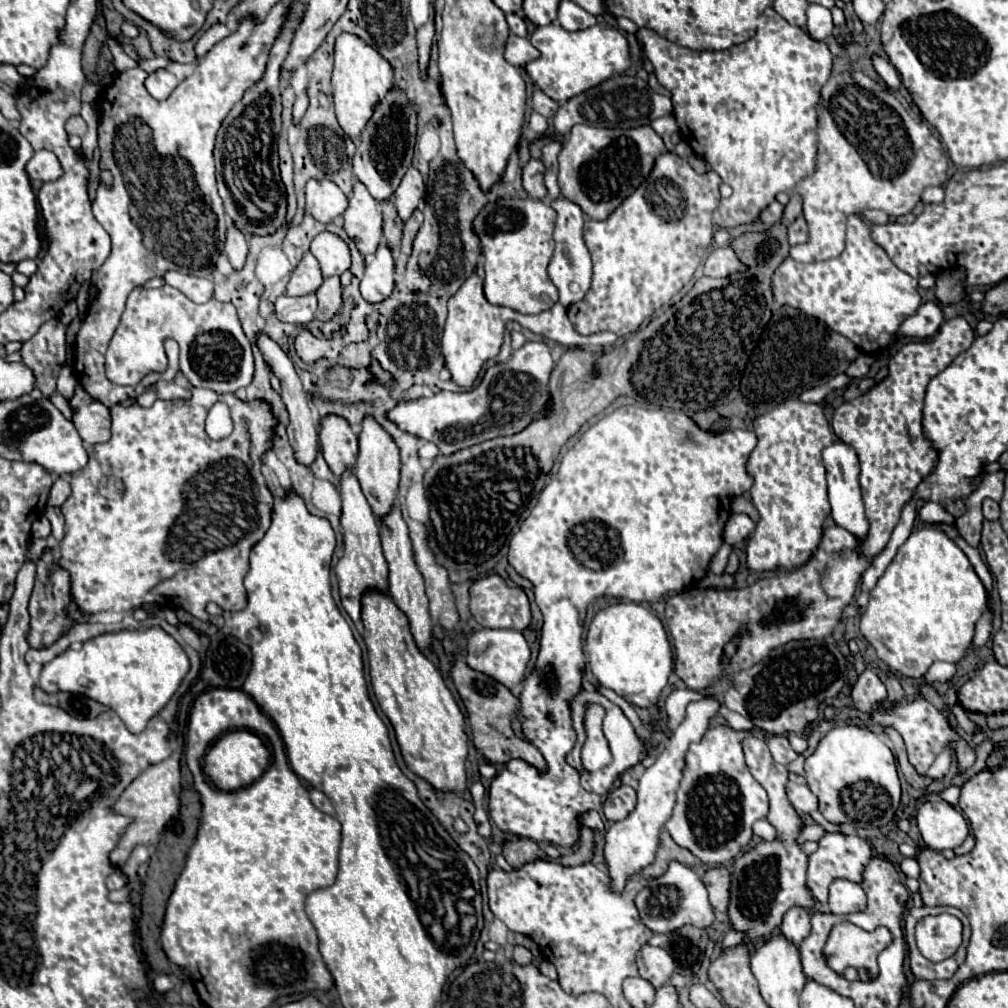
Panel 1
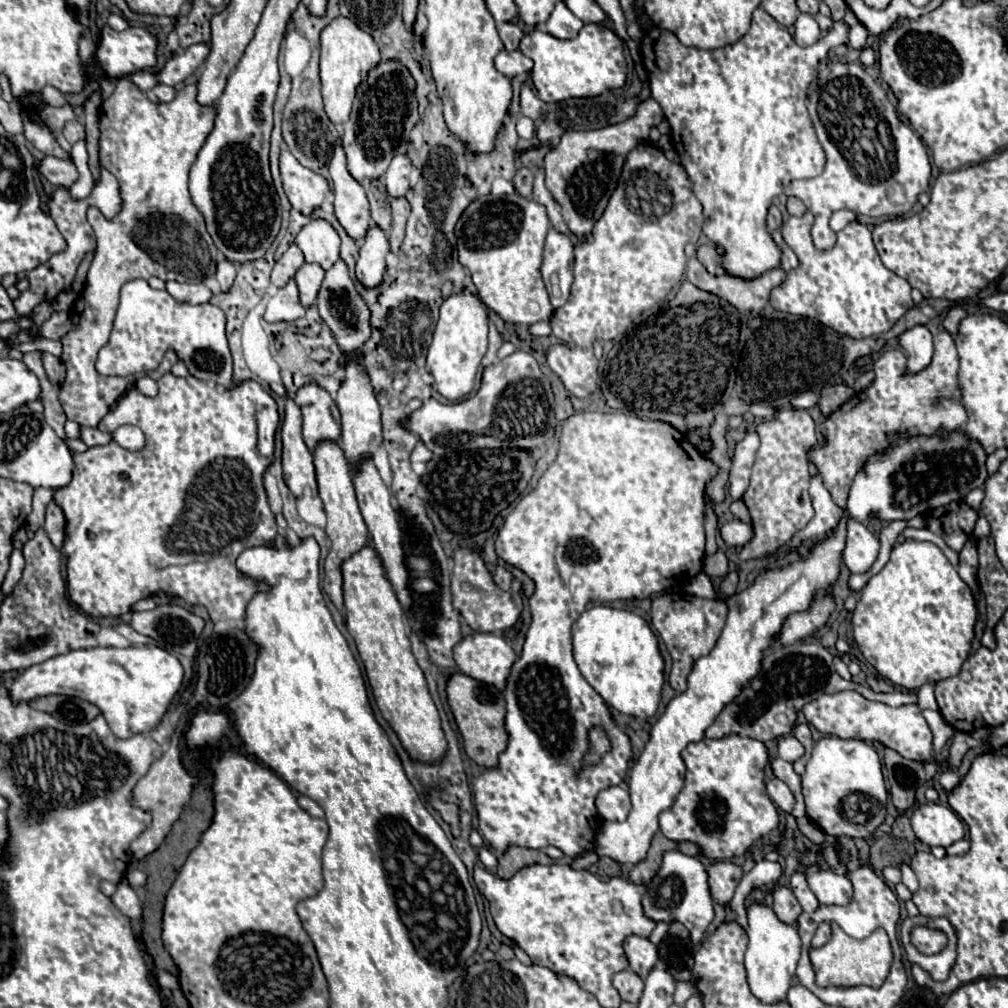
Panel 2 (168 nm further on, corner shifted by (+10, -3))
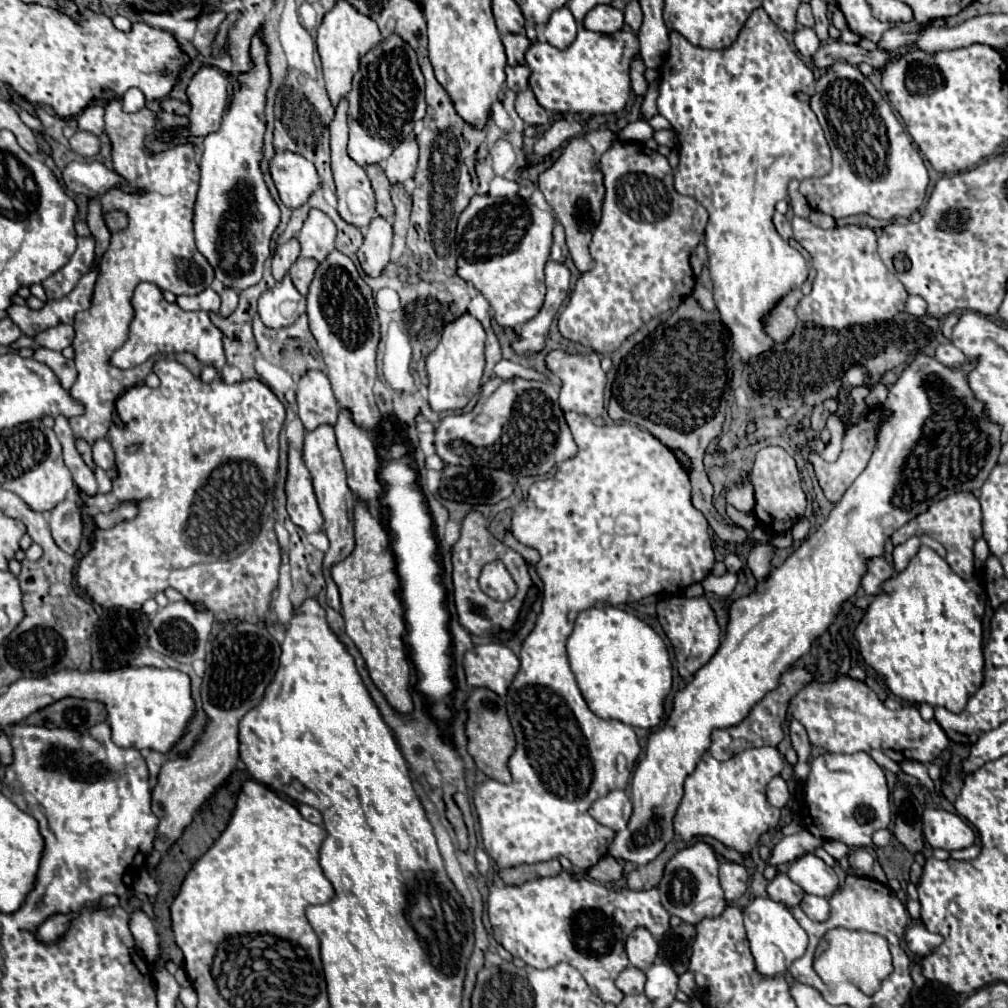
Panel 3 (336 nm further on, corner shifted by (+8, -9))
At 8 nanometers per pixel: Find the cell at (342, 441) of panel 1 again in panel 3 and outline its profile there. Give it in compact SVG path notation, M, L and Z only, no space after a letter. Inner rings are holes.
M307 372L297 388L297 406L299 406L299 418L305 426L307 432L329 424L335 426L337 416L339 416L339 406L333 396L329 378L323 372Z

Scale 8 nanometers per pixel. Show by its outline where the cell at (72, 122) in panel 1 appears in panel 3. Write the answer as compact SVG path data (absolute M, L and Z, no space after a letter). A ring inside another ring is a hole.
M77 130L77 132L69 138L69 144L71 144L71 148L73 148L79 156L93 158L93 156L99 152L99 138L93 136L91 132Z

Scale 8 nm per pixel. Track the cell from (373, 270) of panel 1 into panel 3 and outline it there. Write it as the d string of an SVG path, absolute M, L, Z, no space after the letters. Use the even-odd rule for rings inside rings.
M375 216L365 232L363 246L357 252L361 268L367 276L375 278L385 270L391 256L391 242L393 242L391 222Z

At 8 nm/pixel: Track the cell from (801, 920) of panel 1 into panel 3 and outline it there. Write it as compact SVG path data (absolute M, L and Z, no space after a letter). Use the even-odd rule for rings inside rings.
M777 874L767 886L767 894L771 900L775 900L783 906L795 908L795 906L799 906L805 892L797 884L793 884L787 874Z

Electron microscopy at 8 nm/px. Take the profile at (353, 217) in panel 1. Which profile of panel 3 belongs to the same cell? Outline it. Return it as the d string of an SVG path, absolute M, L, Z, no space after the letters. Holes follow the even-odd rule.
M343 100L339 102L337 110L335 110L335 120L331 122L331 170L333 170L333 178L335 178L335 186L337 186L337 212L339 216L353 224L355 228L359 230L365 230L369 226L369 222L377 216L375 214L375 196L373 196L373 190L371 190L371 182L365 174L365 170L351 162L349 154L347 154L347 143L349 139L349 127L347 119L348 102Z

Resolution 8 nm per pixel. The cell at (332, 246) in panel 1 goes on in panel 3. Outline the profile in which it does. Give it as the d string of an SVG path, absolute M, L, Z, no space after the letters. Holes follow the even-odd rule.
M311 210L297 236L297 240L301 242L301 256L325 262L327 256L335 250L335 236L337 228L333 220L321 210Z

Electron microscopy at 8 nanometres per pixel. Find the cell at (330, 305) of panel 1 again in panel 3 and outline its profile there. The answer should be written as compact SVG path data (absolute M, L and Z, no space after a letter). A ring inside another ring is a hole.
M299 256L297 262L295 262L295 266L291 266L291 270L289 270L289 276L291 276L295 288L297 288L303 296L307 296L307 292L309 292L309 286L311 286L311 282L313 282L313 276L315 276L317 266L319 266L319 264L317 264L313 258L303 258L303 256Z

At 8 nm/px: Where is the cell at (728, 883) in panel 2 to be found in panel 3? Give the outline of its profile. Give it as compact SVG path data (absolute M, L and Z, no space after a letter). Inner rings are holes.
M723 862L719 866L719 880L721 880L721 888L725 892L725 900L735 902L745 894L749 876L747 876L747 870L741 864Z

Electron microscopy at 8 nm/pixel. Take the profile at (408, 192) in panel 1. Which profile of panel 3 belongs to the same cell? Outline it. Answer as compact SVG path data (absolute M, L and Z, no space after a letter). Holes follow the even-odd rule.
M403 140L391 154L391 158L381 162L383 172L387 174L391 184L397 182L405 182L409 178L413 178L415 168L417 168L417 142L415 140Z

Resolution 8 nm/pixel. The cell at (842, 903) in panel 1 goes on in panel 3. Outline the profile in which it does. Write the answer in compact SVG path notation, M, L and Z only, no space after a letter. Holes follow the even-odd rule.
M805 854L789 866L789 878L801 886L807 894L831 898L839 890L839 878L831 866L827 866L815 854Z

